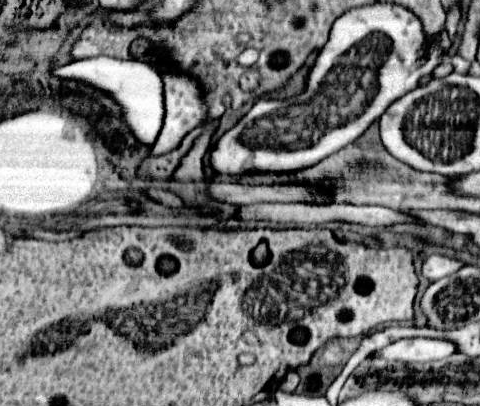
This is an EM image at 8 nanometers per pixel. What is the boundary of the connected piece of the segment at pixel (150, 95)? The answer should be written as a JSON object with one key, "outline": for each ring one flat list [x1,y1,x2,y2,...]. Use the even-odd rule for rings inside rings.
{"outline":[[101,55,101,57,91,57,91,59,79,59,69,65,57,67,55,75,63,77,63,79,85,81,85,83,91,83,93,87,105,91,123,107,123,117,127,121,128,134,137,144,152,145,156,141,163,125,165,109,163,83,153,65,143,63,143,61,113,59,113,57]]}

